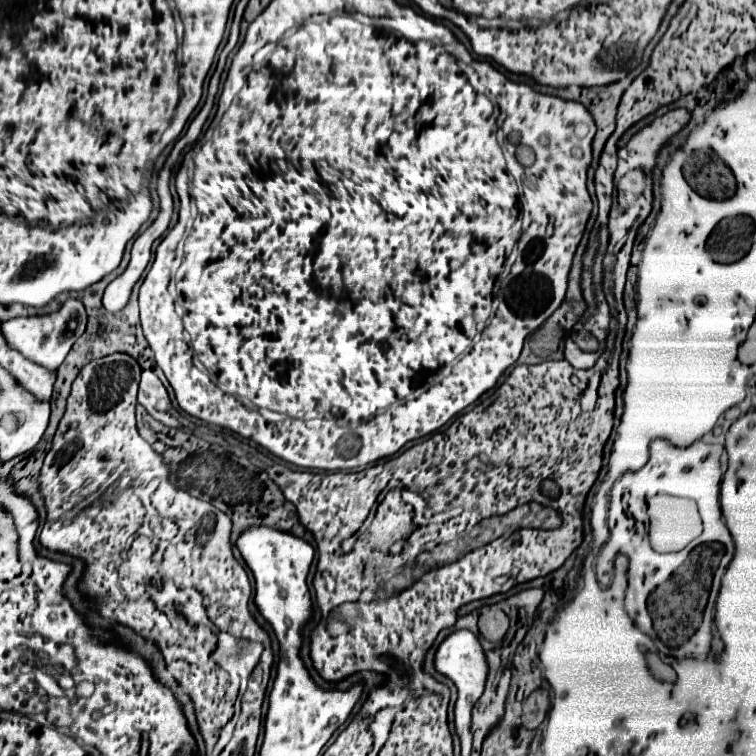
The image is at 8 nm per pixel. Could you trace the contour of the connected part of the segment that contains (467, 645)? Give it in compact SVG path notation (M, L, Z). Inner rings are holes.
M456 630L454 634L450 634L438 648L436 652L436 670L444 676L448 676L450 680L454 680L454 684L458 686L458 702L456 702L456 732L460 736L462 746L472 746L472 706L478 702L478 698L484 692L484 684L486 684L486 676L488 676L488 660L484 654L484 648L478 640L476 634L472 634L470 630Z

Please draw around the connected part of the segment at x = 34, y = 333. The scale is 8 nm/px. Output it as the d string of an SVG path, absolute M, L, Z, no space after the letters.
M68 298L56 312L42 316L18 316L2 324L2 334L10 342L10 346L26 354L26 358L30 358L32 362L46 366L48 370L58 370L58 366L70 352L72 344L76 342L76 338L84 334L84 330L86 330L86 310L84 304L74 298Z

